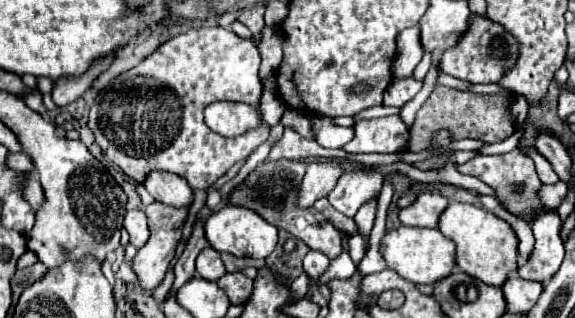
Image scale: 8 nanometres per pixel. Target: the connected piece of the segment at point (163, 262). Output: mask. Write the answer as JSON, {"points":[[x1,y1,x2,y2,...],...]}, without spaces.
{"points":[[159,201,151,203,147,209,147,219,149,219,149,229,151,229,151,237,149,241,145,243,143,249,137,251,137,255,133,257,133,271,139,279,139,285,143,291,153,291,155,287,161,285,167,269,169,269,169,263,171,259,175,257,175,249,181,241,181,235,183,235,183,227,187,223,187,217,189,217,189,207,185,205,185,209,173,209,173,205,163,205]]}

